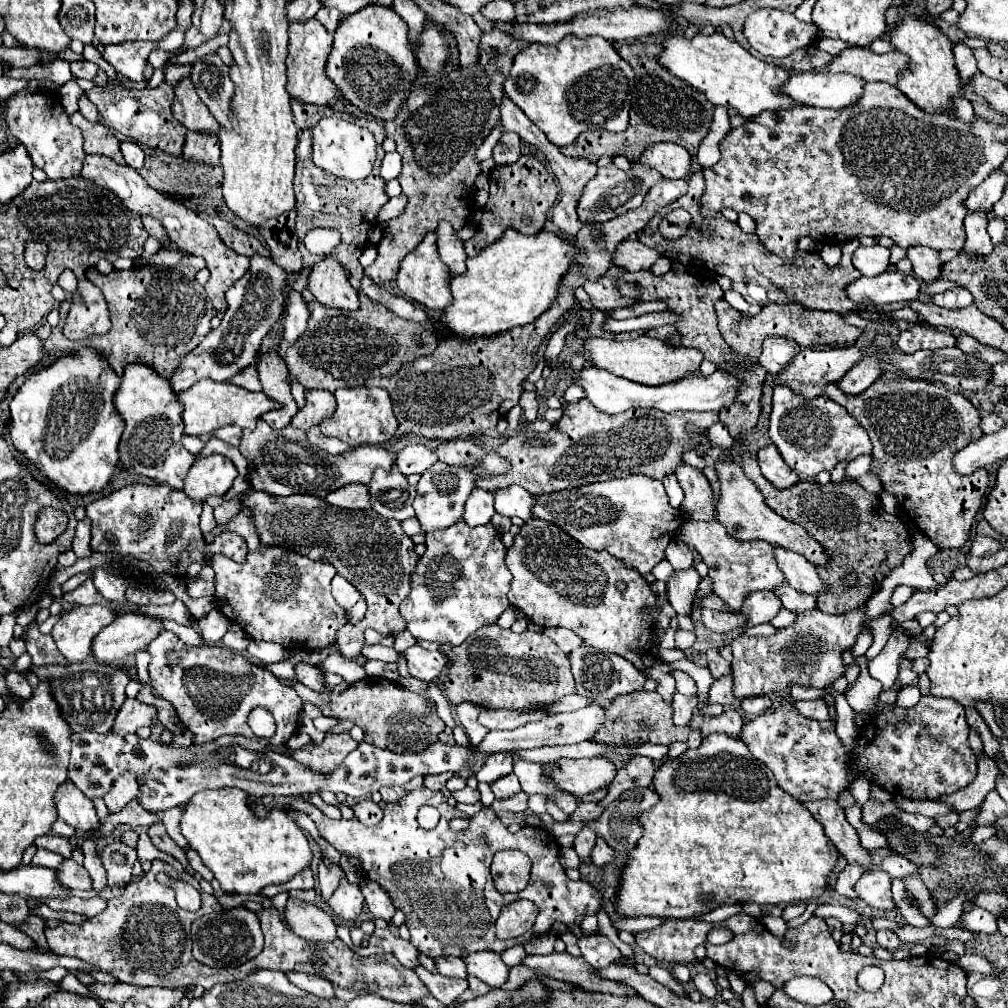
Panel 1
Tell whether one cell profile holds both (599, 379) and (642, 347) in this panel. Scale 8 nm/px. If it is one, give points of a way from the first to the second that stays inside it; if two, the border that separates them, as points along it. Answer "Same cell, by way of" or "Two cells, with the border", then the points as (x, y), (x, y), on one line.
Two cells, with the border (589, 364), (607, 370), (607, 372), (611, 372), (615, 376), (631, 380), (631, 382), (646, 384), (648, 387), (671, 383), (699, 370)

